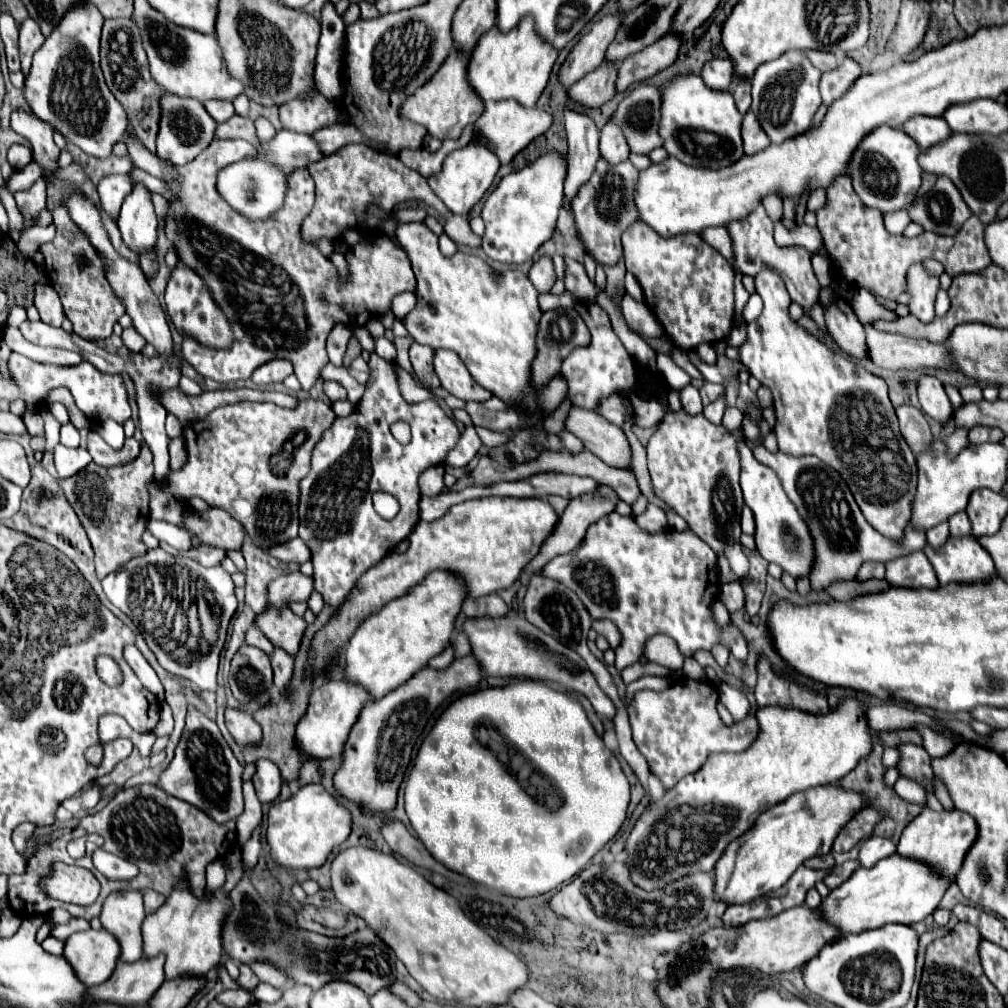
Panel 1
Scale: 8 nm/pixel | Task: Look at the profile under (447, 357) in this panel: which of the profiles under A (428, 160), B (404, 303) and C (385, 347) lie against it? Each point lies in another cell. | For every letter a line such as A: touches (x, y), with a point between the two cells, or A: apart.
A: apart
B: apart
C: apart

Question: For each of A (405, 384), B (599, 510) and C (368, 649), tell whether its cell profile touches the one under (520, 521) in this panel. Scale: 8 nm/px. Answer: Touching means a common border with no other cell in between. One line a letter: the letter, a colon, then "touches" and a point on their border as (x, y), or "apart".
A: apart
B: touches (542, 545)
C: touches (404, 595)

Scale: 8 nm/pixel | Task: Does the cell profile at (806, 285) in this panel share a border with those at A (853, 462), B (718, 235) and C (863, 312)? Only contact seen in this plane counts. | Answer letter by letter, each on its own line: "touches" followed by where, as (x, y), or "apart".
A: touches (780, 278)
B: touches (730, 244)
C: apart

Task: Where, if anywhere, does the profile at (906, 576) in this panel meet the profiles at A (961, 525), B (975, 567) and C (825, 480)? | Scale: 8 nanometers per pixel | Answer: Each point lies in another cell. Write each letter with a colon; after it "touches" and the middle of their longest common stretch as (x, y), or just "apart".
A: apart
B: touches (932, 567)
C: touches (903, 556)

